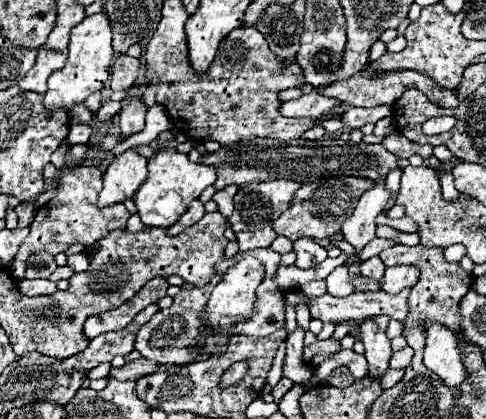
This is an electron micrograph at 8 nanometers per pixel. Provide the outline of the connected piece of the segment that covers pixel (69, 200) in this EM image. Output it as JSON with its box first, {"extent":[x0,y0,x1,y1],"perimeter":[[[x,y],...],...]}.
{"extent":[16,166,130,260],"perimeter":[[[80,166],[80,168],[70,168],[70,174],[58,174],[58,194],[42,208],[36,210],[34,214],[34,220],[30,224],[30,234],[26,236],[26,240],[22,242],[18,254],[16,254],[16,260],[26,260],[30,258],[30,254],[34,252],[48,252],[48,254],[60,254],[64,252],[70,244],[82,244],[82,246],[92,246],[94,242],[98,242],[100,238],[104,238],[110,230],[116,230],[116,228],[124,228],[126,226],[126,220],[130,216],[130,212],[118,202],[118,204],[112,204],[112,206],[104,206],[100,208],[98,206],[98,192],[102,190],[102,172],[96,168],[96,166]]]}

